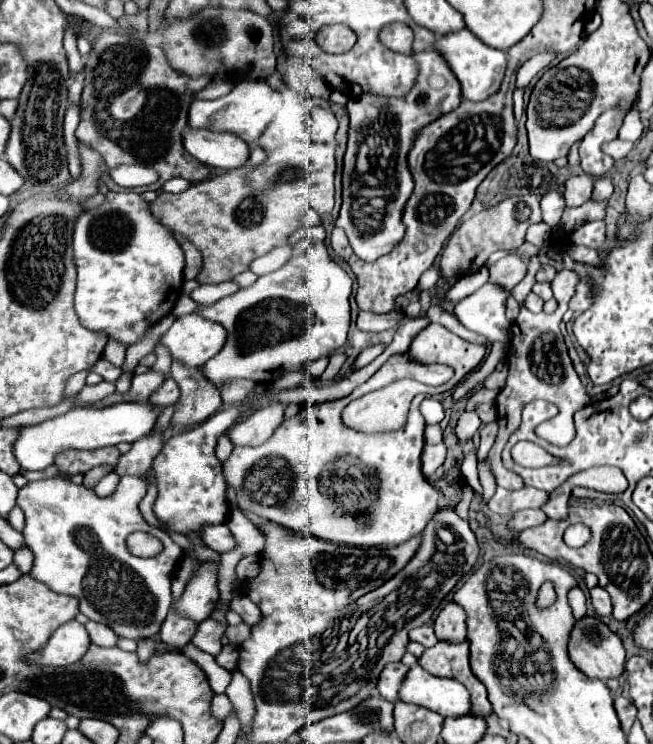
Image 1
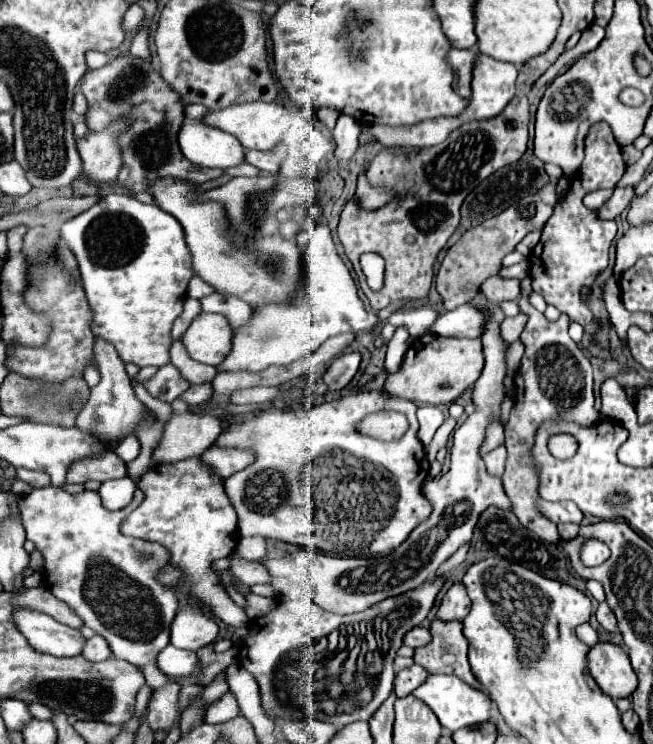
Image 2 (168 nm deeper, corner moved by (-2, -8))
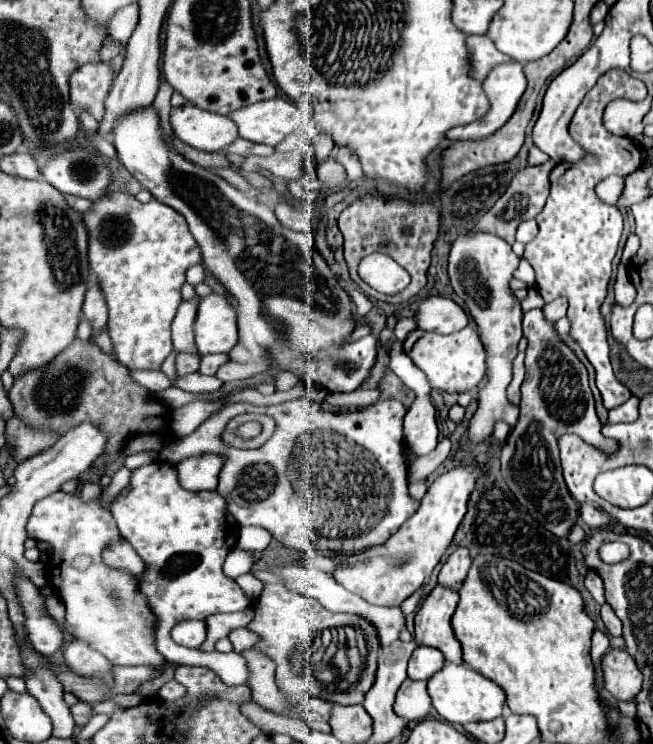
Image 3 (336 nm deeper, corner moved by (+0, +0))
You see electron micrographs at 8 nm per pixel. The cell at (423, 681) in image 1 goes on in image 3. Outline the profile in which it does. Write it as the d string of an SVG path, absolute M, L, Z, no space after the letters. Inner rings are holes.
M446 663L444 669L438 671L428 681L428 693L440 717L448 723L460 723L460 725L470 721L492 721L504 713L504 705L506 705L506 693L502 687L498 687L494 681L486 679L478 671L454 663Z

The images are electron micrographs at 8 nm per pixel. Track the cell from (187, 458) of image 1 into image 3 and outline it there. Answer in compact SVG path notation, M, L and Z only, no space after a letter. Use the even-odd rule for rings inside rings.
M154 461L150 465L144 465L136 471L132 471L130 475L130 483L128 483L128 493L126 497L120 495L112 505L110 511L118 523L118 531L120 535L132 543L132 547L136 547L136 553L142 557L142 561L146 563L146 569L142 575L138 575L138 591L148 599L150 609L156 617L156 627L154 627L154 645L158 649L158 653L176 665L202 665L202 667L210 667L226 685L244 685L248 683L248 667L242 661L240 653L204 653L204 651L194 651L194 649L184 649L180 645L176 645L170 637L170 629L174 627L174 623L184 621L184 619L206 619L208 615L214 613L234 613L234 611L242 611L250 605L250 599L246 597L246 593L242 591L242 587L224 575L222 565L224 565L224 557L230 553L230 549L236 547L238 543L238 523L236 519L228 513L226 509L226 501L216 495L216 491L202 491L202 493L194 493L194 491L186 491L176 477L176 467L170 463L162 463L162 461Z

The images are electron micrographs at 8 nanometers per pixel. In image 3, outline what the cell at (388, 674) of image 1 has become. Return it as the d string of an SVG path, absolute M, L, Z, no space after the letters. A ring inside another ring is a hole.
M416 647L408 663L408 677L410 679L430 679L444 667L444 655L434 647Z

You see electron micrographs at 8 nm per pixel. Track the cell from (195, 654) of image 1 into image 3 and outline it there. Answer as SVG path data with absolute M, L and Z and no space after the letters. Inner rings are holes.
M182 621L174 625L172 639L182 647L198 649L206 639L206 623L204 621Z

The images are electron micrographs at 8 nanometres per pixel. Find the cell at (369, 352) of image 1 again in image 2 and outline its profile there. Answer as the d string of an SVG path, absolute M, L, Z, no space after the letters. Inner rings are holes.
M449 417L438 428L438 430L434 435L433 440L428 445L428 447L425 448L429 463L436 460L437 452L441 448L446 447L451 433L457 427L456 424L457 424L456 421L453 418Z

